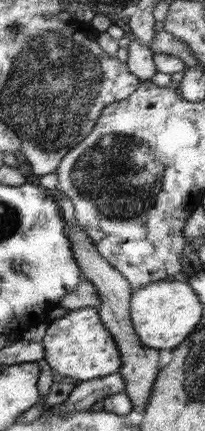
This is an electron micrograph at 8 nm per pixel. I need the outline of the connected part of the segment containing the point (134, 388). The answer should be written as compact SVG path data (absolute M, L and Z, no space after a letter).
M77 224L75 228L67 228L67 235L72 245L73 257L81 269L82 279L93 283L93 287L97 289L97 295L101 299L101 304L97 309L101 323L115 340L120 353L121 367L118 372L125 380L124 393L129 396L135 411L145 410L154 381L159 373L159 351L141 344L139 337L135 334L130 319L130 301L133 288L127 279L97 252L95 244L86 236L80 225Z

